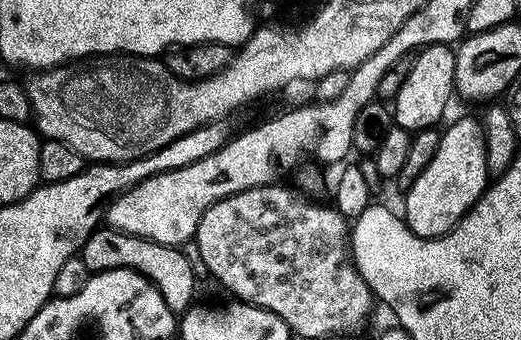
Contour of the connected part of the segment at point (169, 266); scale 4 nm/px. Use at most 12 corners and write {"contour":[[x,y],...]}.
{"contour":[[97,229],[78,255],[92,273],[142,273],[173,313],[193,306],[180,247]]}

